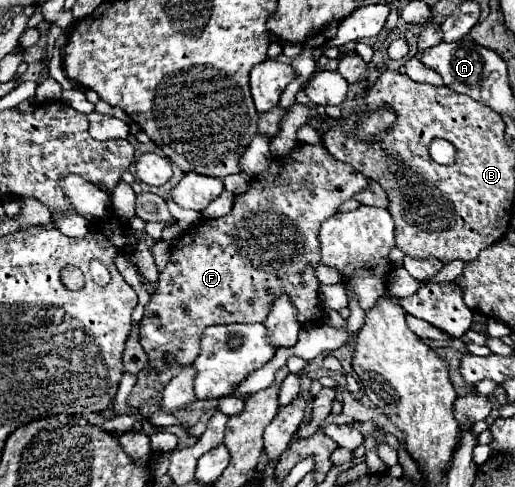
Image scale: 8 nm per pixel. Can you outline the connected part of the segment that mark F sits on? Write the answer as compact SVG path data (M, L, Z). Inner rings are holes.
M300 144L290 156L274 158L266 172L252 178L248 192L234 198L234 208L226 216L202 220L198 226L184 230L172 244L170 262L160 272L158 292L150 298L150 304L144 306L140 342L150 358L150 366L154 370L162 370L164 354L172 354L182 366L194 362L200 352L200 336L204 334L204 328L234 322L264 322L270 302L280 294L288 294L292 298L302 324L320 322L324 310L318 300L320 282L314 274L320 264L320 224L334 216L342 202L350 200L368 184L368 176L344 162L334 160L322 144Z

